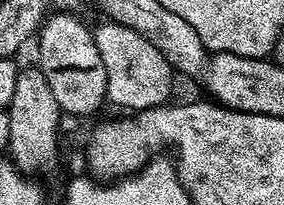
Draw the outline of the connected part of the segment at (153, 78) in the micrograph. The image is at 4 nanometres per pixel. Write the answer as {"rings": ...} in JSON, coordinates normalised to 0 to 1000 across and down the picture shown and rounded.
{"rings":[[[366,102],[349,137],[335,137],[338,220],[345,229],[345,278],[359,278],[359,317],[373,327],[373,434],[380,439],[377,498],[398,502],[408,522],[440,522],[433,537],[451,551],[511,541],[532,522],[574,522],[595,498],[592,459],[606,444],[606,380],[613,351],[606,322],[500,180],[500,161],[472,161],[472,141],[444,141],[444,122]]]}

